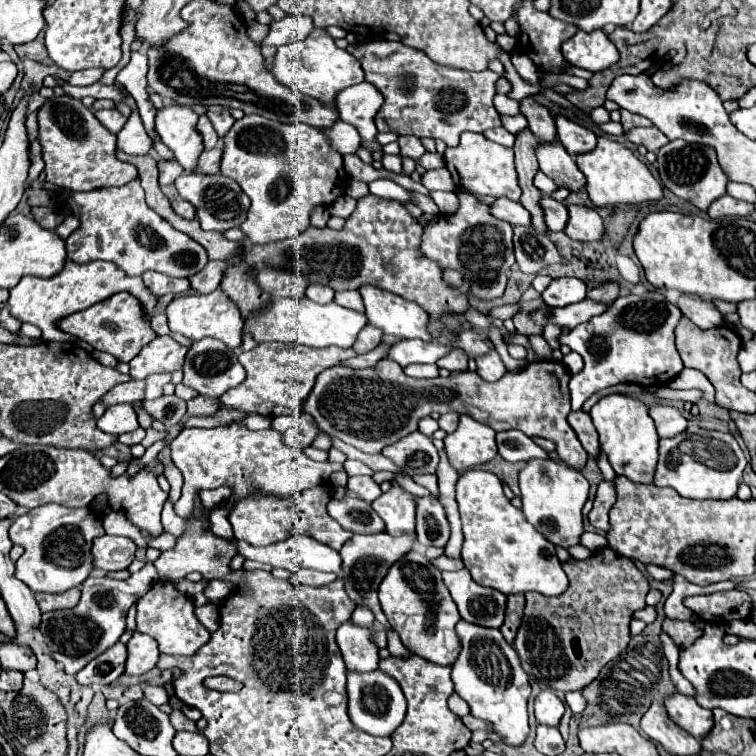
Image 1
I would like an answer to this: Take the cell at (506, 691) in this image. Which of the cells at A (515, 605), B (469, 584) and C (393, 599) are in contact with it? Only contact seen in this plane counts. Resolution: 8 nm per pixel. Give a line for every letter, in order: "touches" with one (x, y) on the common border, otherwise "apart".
A: touches (503, 637)
B: touches (479, 624)
C: touches (459, 641)

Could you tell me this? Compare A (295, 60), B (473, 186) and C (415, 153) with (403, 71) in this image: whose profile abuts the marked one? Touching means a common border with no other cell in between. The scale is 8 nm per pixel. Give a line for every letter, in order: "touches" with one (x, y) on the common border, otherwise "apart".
A: touches (358, 61)
B: touches (458, 141)
C: touches (411, 134)

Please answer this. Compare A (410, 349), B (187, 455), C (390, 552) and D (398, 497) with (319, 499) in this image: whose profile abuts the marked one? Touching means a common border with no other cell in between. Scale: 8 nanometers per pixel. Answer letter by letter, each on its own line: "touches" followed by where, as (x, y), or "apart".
A: apart
B: touches (264, 497)
C: touches (345, 542)
D: apart

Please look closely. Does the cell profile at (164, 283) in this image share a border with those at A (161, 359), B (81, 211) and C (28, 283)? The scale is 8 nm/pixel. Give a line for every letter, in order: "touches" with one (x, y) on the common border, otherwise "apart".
A: apart
B: touches (164, 274)
C: touches (147, 287)

